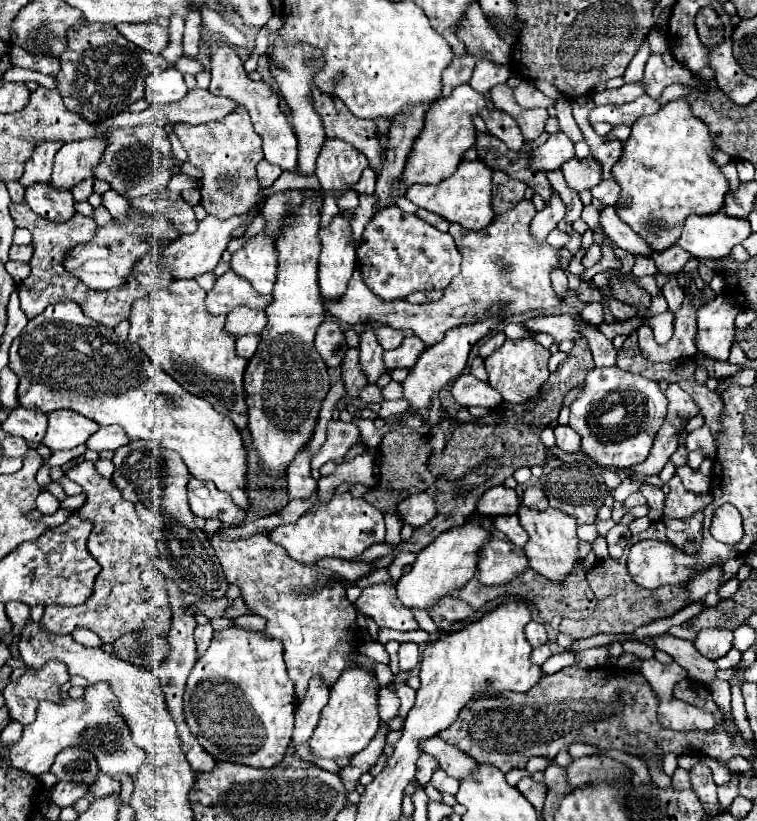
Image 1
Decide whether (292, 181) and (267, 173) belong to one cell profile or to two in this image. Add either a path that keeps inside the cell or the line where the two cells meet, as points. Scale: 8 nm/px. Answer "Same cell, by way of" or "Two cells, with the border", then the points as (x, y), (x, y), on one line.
Two cells, with the border (263, 189), (270, 188), (275, 183), (275, 181), (281, 176), (283, 171)

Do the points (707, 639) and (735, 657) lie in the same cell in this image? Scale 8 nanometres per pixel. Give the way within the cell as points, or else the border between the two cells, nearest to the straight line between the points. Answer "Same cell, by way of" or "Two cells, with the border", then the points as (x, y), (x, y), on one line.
Two cells, with the border (715, 661), (719, 658), (722, 658), (723, 656), (726, 656), (726, 654), (728, 654), (728, 652), (733, 647)

